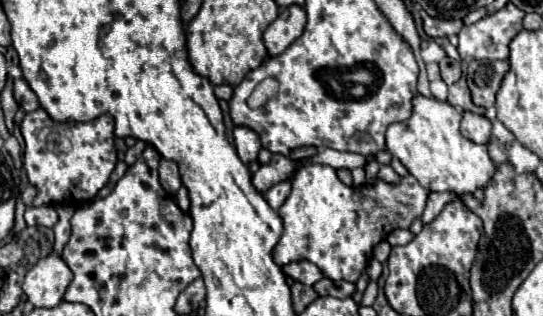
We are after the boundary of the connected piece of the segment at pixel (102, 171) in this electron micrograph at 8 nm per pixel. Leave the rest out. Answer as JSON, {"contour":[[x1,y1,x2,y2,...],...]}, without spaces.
{"contour":[[36,109,24,115,20,129,26,146,24,169,30,183,38,189,38,195,34,199,36,207,58,205,58,201,64,205,80,207,98,195,114,171,114,121,108,115,102,115,88,123,58,123,52,121,44,109]]}

